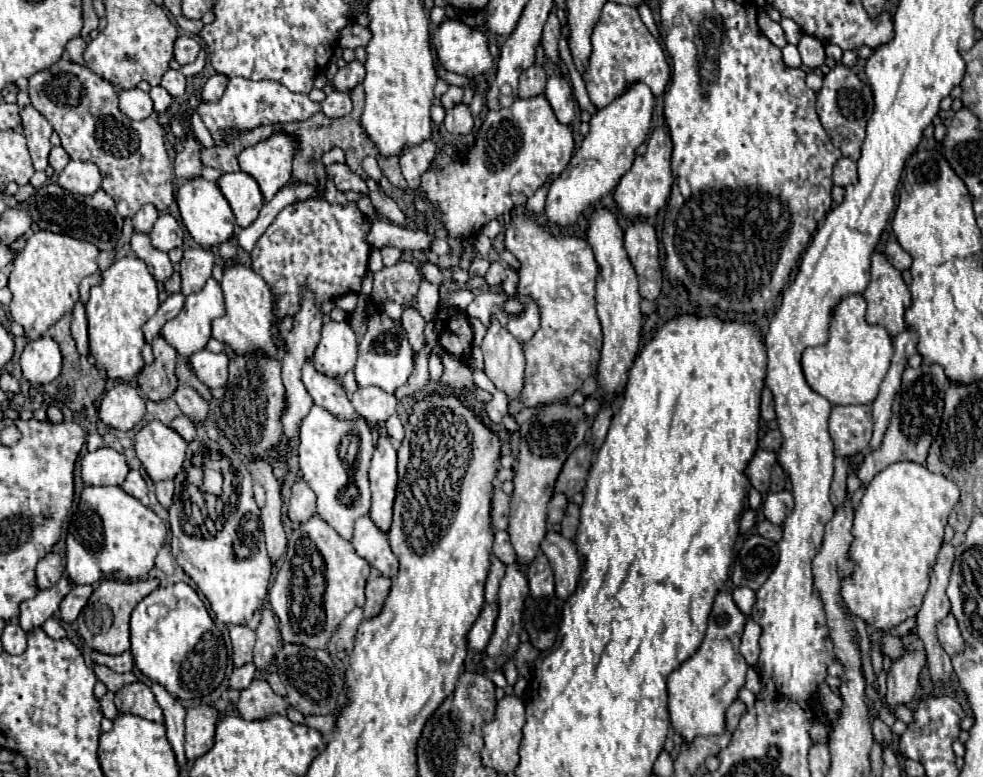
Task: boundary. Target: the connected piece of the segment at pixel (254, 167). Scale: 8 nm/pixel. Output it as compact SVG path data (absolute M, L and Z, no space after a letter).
M275 134L269 142L259 142L239 154L241 170L257 180L265 202L291 180L291 160L293 142L289 142L285 134Z

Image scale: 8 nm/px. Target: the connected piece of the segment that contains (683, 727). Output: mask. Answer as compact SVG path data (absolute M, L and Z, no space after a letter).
M719 592L709 614L707 632L699 650L685 660L667 680L671 726L681 734L685 744L697 736L715 736L725 732L725 712L737 700L739 690L745 686L747 662L739 652L745 616L737 610L729 592Z

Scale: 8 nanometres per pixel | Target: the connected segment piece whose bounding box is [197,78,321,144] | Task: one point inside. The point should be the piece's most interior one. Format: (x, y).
(245, 105)

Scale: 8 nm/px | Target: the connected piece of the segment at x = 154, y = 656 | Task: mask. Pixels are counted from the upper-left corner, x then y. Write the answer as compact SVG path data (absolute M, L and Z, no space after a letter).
M185 582L161 586L135 606L131 614L131 654L135 666L151 682L161 684L179 700L211 694L221 684L227 666L223 636L197 592Z

